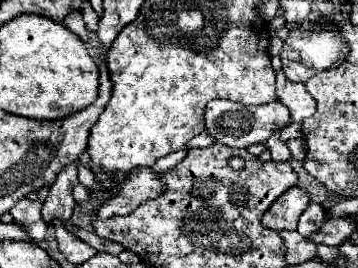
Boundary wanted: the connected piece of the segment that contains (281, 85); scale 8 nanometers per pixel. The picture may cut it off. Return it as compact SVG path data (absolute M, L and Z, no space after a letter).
M276 70L276 98L288 106L294 122L302 122L316 112L316 100L308 94L304 84L290 82L282 70Z

